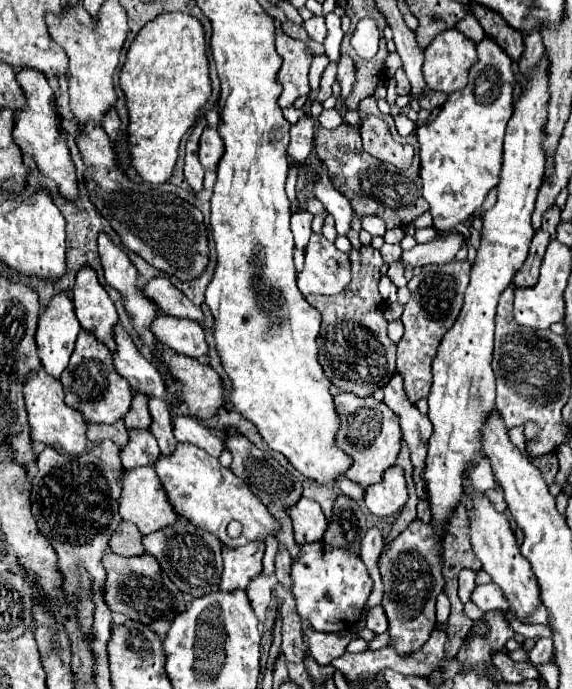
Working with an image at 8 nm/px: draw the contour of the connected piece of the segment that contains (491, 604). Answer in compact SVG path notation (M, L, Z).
M487 583L487 585L477 585L471 601L481 609L481 611L493 611L493 609L501 609L507 611L507 601L501 593L501 589L495 583Z

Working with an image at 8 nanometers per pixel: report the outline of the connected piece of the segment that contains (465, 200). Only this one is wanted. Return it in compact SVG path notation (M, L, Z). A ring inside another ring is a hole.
M491 37L477 43L477 55L479 59L471 67L469 83L461 91L448 95L433 123L417 127L423 197L429 203L429 213L433 215L433 227L437 231L449 231L465 223L475 209L481 207L489 189L499 183L503 137L513 113L515 77L511 59Z

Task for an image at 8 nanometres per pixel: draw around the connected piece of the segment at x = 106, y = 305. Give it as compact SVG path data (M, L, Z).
M81 269L77 273L77 283L73 289L73 305L81 327L93 333L111 351L115 351L113 329L117 325L117 311L93 269Z

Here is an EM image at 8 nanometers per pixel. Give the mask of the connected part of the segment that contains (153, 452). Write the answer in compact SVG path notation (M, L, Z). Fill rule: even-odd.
M129 431L129 437L129 445L121 449L121 461L125 469L153 465L159 459L161 451L149 431Z

